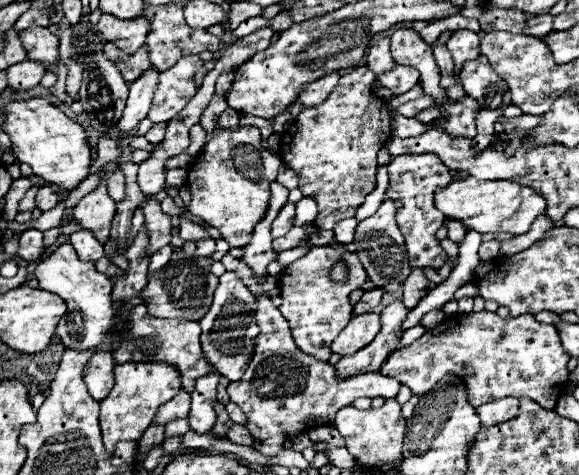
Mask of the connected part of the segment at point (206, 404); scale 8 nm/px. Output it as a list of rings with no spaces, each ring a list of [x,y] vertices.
[[[211,368],[209,374],[195,380],[195,388],[191,392],[191,414],[189,414],[189,426],[191,430],[203,434],[213,428],[215,424],[215,410],[213,404],[217,402],[217,384],[221,376],[215,368]]]

